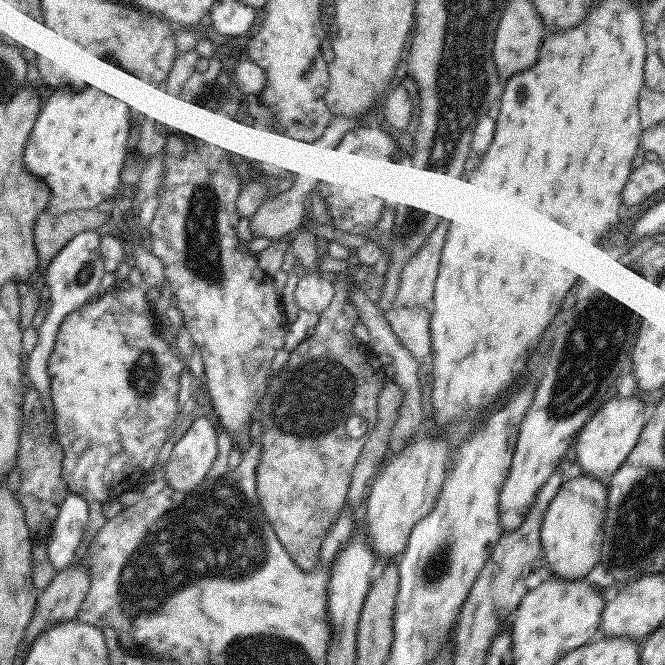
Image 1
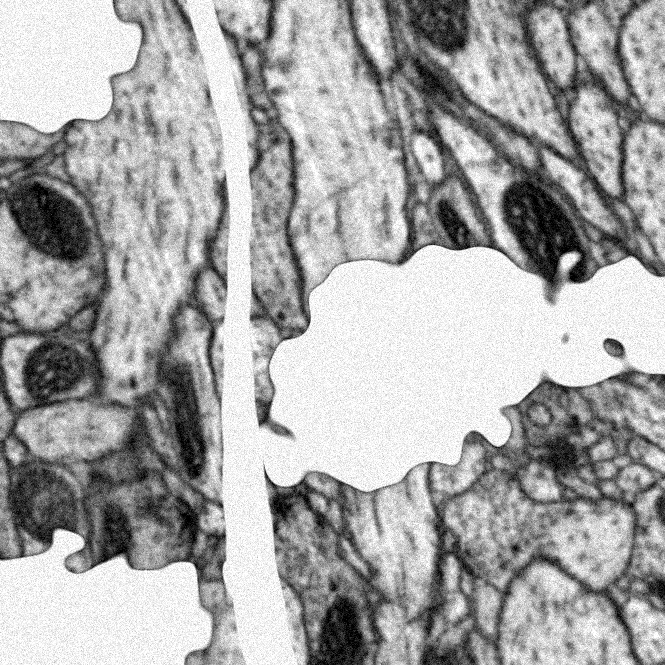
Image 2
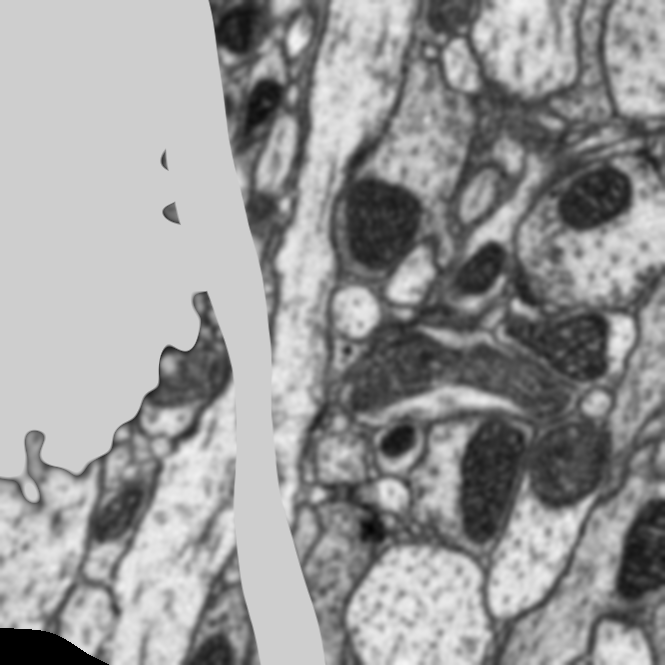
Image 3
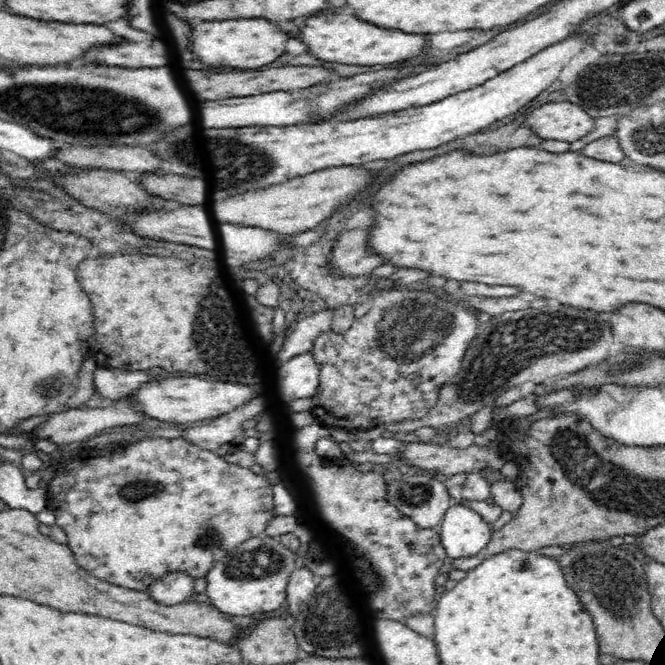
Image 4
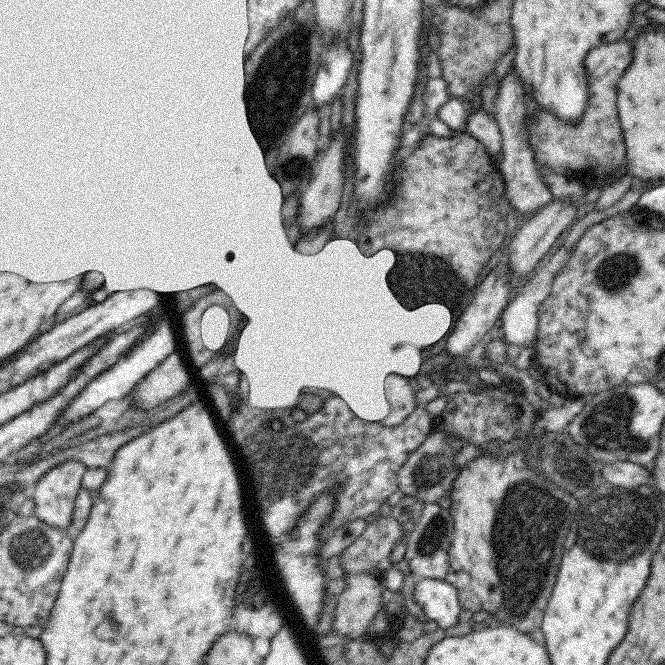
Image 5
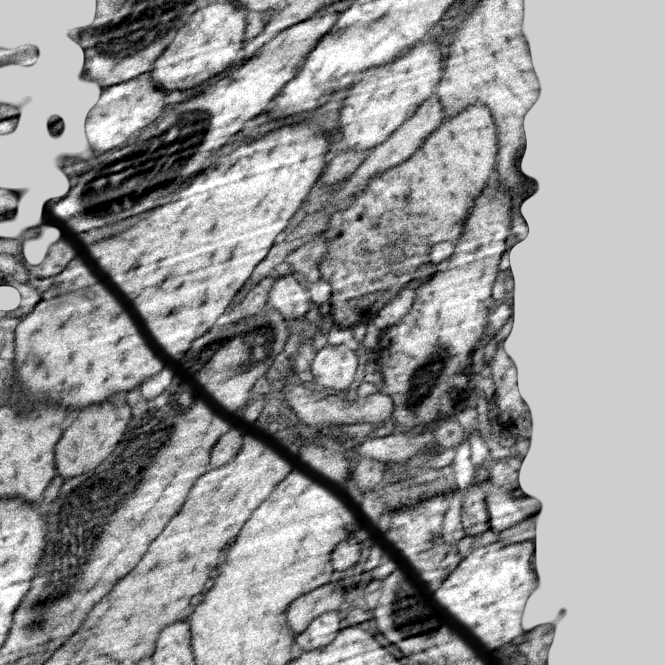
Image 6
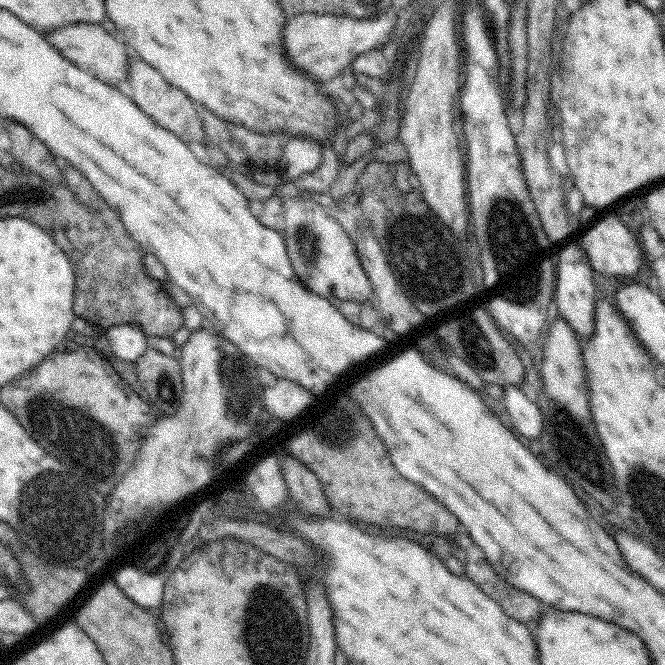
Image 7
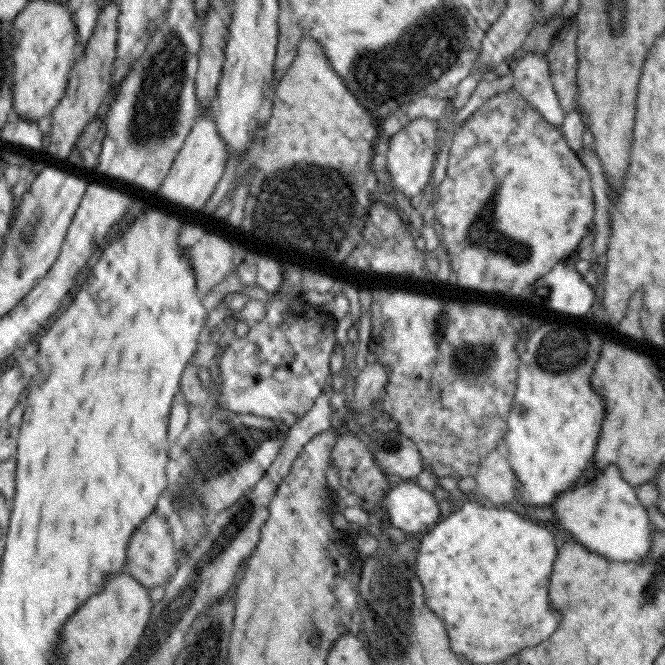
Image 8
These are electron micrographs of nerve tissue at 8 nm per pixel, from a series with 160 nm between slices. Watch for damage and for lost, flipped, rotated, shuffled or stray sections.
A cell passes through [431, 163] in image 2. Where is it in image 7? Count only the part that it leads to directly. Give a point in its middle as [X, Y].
[524, 414]

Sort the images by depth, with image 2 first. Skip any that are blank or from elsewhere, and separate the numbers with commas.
2, 7, 3, 5, 4, 8, 1, 6

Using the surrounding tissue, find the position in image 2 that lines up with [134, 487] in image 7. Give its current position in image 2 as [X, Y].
[113, 451]

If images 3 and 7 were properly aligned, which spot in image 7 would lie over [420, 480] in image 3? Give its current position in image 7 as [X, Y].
[117, 366]

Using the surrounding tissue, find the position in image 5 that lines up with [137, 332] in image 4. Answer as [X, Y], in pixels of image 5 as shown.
[456, 206]

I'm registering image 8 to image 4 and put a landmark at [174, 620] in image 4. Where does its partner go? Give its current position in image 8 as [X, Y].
[611, 262]

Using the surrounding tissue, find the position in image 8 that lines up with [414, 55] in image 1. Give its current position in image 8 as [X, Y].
[245, 506]

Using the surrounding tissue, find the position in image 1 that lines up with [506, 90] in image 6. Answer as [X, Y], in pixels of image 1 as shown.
[297, 607]

